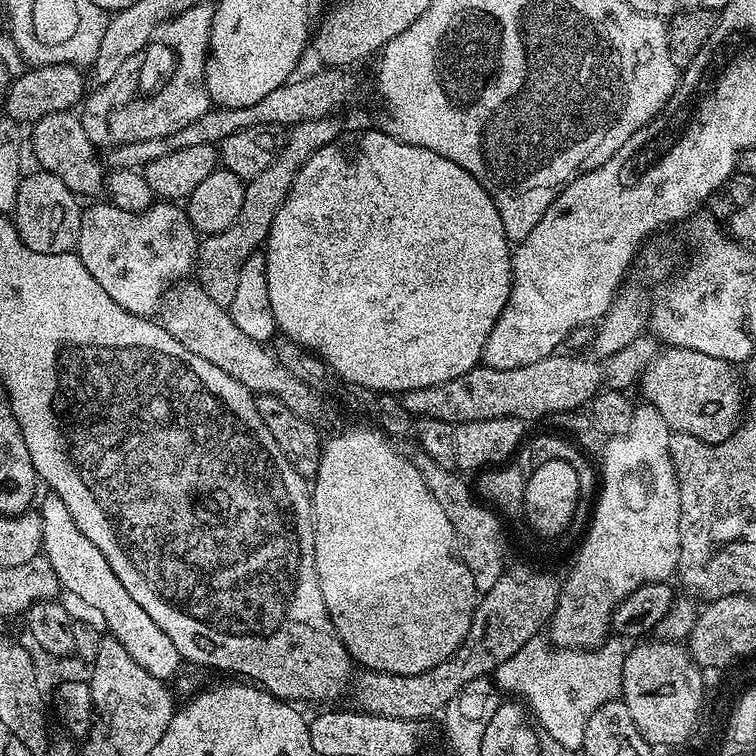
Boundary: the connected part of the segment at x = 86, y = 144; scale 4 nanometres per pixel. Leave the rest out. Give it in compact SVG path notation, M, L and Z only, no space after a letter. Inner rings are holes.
M75 111L70 112L45 112L39 120L31 125L32 131L32 152L36 155L36 160L41 169L45 172L52 172L58 178L62 178L62 182L66 182L66 186L77 197L92 196L88 198L96 198L96 196L105 191L106 188L106 168L101 159L96 158L97 149L90 142L90 138L84 129L83 119Z

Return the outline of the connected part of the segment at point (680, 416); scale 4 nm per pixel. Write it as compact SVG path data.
M665 347L638 381L638 388L644 391L643 399L653 404L662 414L666 426L673 433L690 434L707 444L721 444L733 439L732 431L741 423L740 411L744 408L744 392L738 381L732 377L733 365L726 360L710 358L710 354L698 354L698 350Z

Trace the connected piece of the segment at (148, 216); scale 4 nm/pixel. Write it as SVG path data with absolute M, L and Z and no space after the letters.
M92 202L92 204L83 209L80 214L80 233L78 234L78 242L75 246L75 253L79 256L82 266L86 266L86 270L90 270L90 274L94 278L94 282L98 282L98 286L102 286L102 290L110 298L114 298L114 302L118 306L122 306L127 312L133 312L135 316L143 316L145 318L153 315L152 311L160 304L160 295L164 292L167 284L172 284L175 280L180 280L183 276L193 275L194 269L198 264L198 233L188 220L187 211L183 207L177 206L172 202L156 202L152 207L144 212L127 212L121 208L115 208L111 202L103 202L104 204L96 204L100 202Z

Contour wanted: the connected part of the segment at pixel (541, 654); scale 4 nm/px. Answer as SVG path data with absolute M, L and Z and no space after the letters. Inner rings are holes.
M539 636L526 642L517 654L499 664L492 680L499 691L516 691L526 695L533 708L531 711L536 712L544 726L545 735L561 742L567 749L579 751L584 745L586 722L591 714L606 701L617 699L621 693L626 650L620 643L610 641L591 649L557 649L543 640Z

